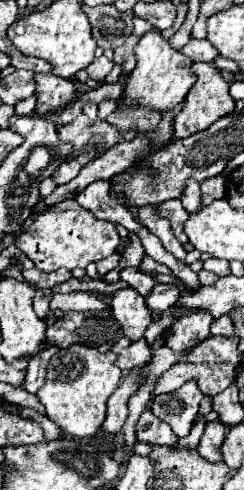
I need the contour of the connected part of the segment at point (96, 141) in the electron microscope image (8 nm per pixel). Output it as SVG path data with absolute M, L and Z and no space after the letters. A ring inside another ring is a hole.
M79 115L73 123L59 127L59 135L63 141L71 141L75 153L79 153L75 159L59 165L53 175L55 183L67 183L67 179L73 179L73 175L79 173L79 167L83 167L87 159L95 159L95 155L101 155L119 141L135 139L137 129L119 129L107 121Z

